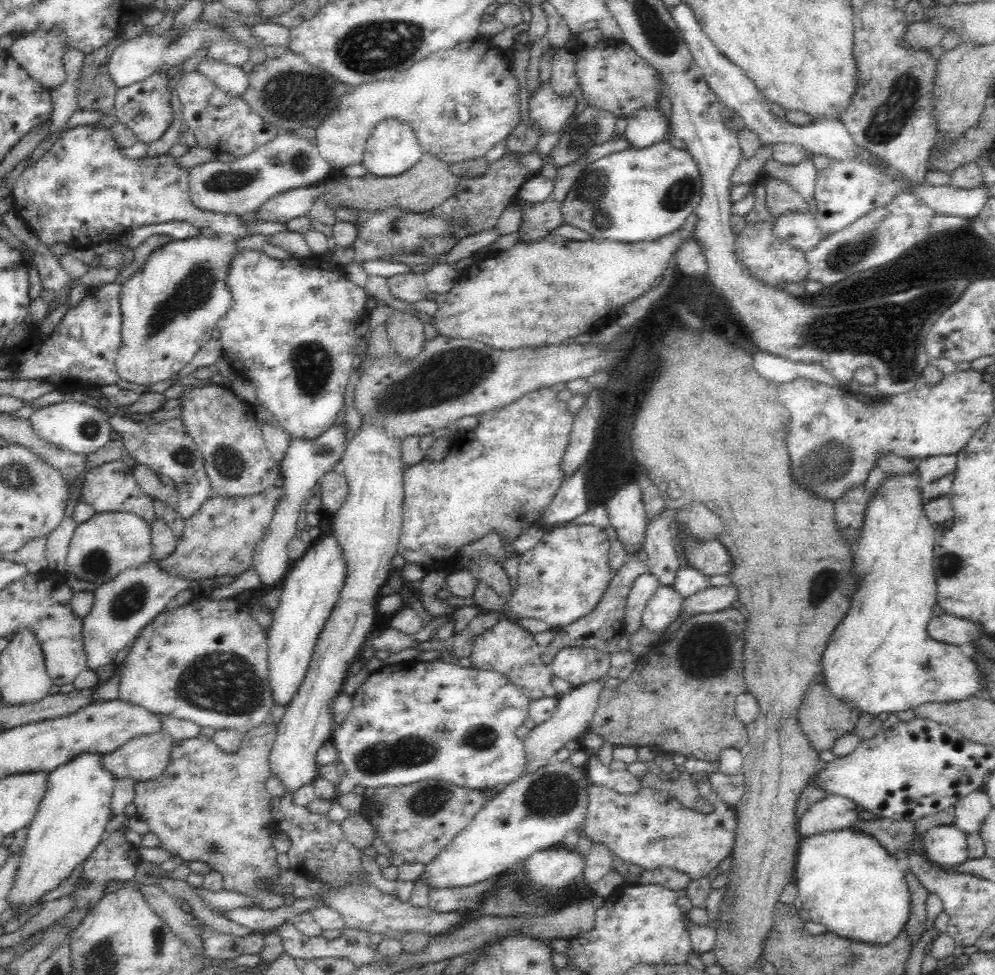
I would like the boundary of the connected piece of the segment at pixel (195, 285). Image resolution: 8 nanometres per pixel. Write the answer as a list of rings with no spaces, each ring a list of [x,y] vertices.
[[[200,233],[186,240],[171,239],[152,251],[142,268],[120,284],[121,346],[114,363],[119,378],[143,386],[168,380],[188,366],[196,352],[215,338],[218,320],[232,306],[232,289],[227,281],[230,266],[241,252],[237,241],[235,238],[202,236]]]

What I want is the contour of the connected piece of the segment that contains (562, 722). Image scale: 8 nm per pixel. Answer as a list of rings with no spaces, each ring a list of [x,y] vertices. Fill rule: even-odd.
[[[592,679],[586,684],[575,686],[566,694],[558,695],[558,706],[556,706],[552,717],[536,725],[523,740],[529,761],[524,773],[550,762],[554,759],[556,750],[563,748],[569,741],[578,741],[582,733],[590,730],[602,692],[605,690],[603,685],[604,679]]]

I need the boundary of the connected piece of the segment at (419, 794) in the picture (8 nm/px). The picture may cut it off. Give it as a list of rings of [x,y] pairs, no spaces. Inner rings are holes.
[[[425,780],[412,786],[384,786],[376,788],[374,794],[365,799],[364,817],[374,829],[379,831],[386,847],[394,853],[401,854],[406,862],[422,862],[430,864],[456,838],[456,835],[466,829],[474,816],[485,805],[484,794],[478,790],[466,790],[445,780]]]

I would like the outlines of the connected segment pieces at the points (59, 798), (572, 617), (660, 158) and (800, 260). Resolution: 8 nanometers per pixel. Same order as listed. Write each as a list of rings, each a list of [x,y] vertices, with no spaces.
[[[82,752],[82,754],[78,754],[76,758],[72,758],[72,760],[65,762],[60,766],[57,766],[56,769],[49,772],[47,790],[44,794],[42,802],[40,802],[38,813],[34,816],[33,822],[30,822],[30,825],[28,826],[26,843],[23,851],[21,852],[22,862],[20,862],[20,868],[18,868],[18,872],[16,872],[16,882],[14,882],[14,888],[12,888],[10,896],[8,896],[8,899],[10,899],[10,905],[20,904],[20,906],[22,906],[23,909],[20,910],[18,914],[32,904],[38,903],[36,902],[36,898],[42,896],[44,892],[48,892],[49,890],[58,887],[60,882],[66,880],[66,878],[70,876],[72,870],[74,870],[74,868],[76,868],[78,864],[84,863],[86,861],[86,858],[88,858],[88,856],[92,854],[94,850],[96,850],[96,846],[98,846],[98,844],[100,844],[100,842],[104,840],[104,834],[106,834],[107,824],[113,817],[113,815],[111,814],[111,800],[114,786],[117,781],[117,778],[114,776],[114,774],[110,773],[110,771],[106,770],[106,767],[104,767],[104,758],[105,754]]]
[[[581,524],[546,529],[542,540],[534,548],[519,555],[518,585],[514,588],[512,598],[504,603],[510,607],[510,613],[520,618],[542,620],[553,630],[584,618],[598,606],[614,576],[615,571],[610,567],[610,548],[611,540],[601,527]]]
[[[662,140],[644,148],[630,145],[626,150],[612,152],[589,164],[568,191],[562,204],[562,215],[566,224],[581,229],[597,240],[650,242],[678,231],[687,218],[696,213],[702,196],[702,173],[698,161],[694,160],[688,149],[674,147],[670,140]]]
[[[773,222],[748,224],[740,237],[736,237],[735,251],[738,259],[750,270],[750,273],[760,278],[770,285],[778,286],[781,288],[782,282],[798,282],[800,286],[808,278],[808,263],[806,263],[806,253],[801,250],[796,250],[794,247],[774,239],[772,237],[772,224]]]

